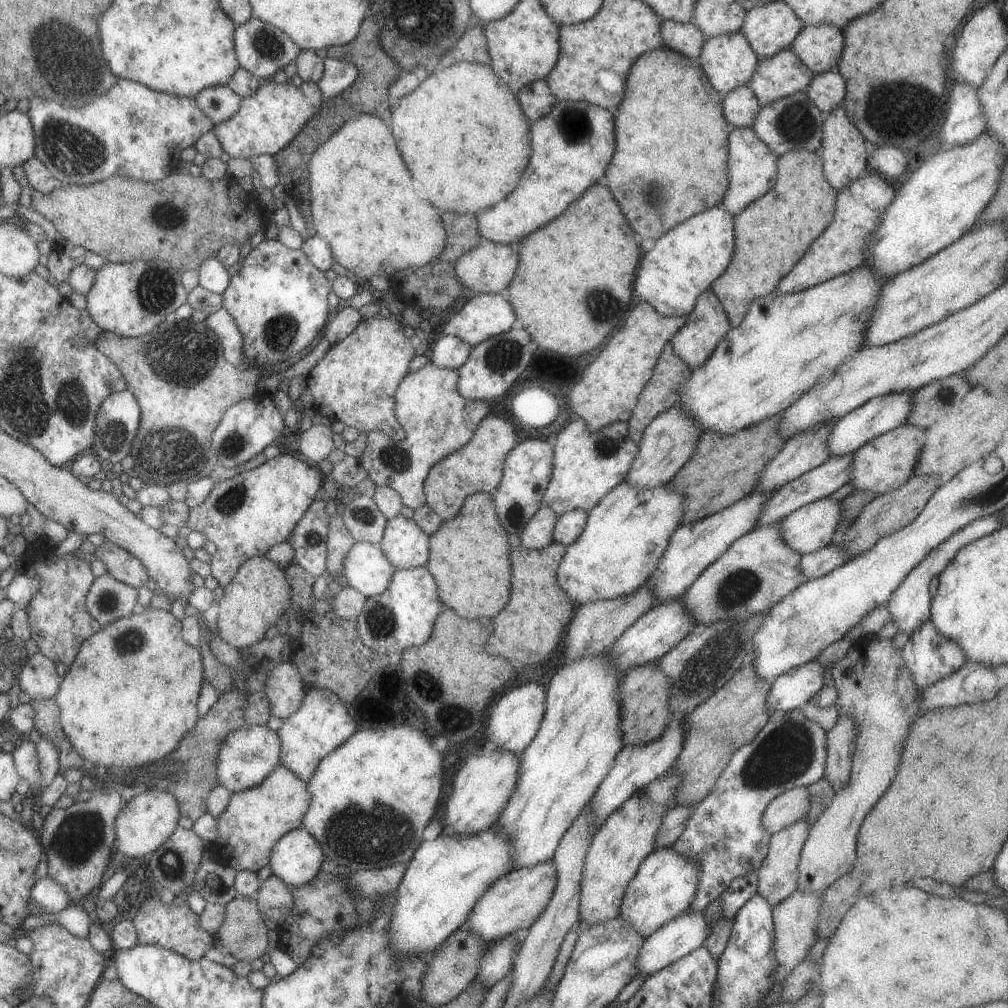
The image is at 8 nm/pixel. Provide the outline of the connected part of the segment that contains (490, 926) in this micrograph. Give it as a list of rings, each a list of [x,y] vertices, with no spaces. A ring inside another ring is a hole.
[[[553,858],[531,867],[520,867],[499,878],[473,906],[469,929],[488,944],[496,943],[513,933],[525,933],[546,910],[557,887],[557,868]]]

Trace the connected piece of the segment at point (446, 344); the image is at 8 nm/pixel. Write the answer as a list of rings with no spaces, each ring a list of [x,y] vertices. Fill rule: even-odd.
[[[444,335],[433,340],[428,352],[431,362],[445,369],[459,369],[470,356],[473,346],[454,335]]]

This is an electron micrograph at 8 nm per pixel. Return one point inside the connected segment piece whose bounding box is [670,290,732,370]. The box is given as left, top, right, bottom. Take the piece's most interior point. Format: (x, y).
(707, 324)

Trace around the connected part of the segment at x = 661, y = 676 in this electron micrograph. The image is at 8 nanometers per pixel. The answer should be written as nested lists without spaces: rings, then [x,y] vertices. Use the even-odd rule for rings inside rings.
[[[658,661],[647,662],[628,669],[621,680],[621,729],[625,745],[644,745],[660,738],[666,728],[669,702],[672,696],[669,676],[661,669]]]

